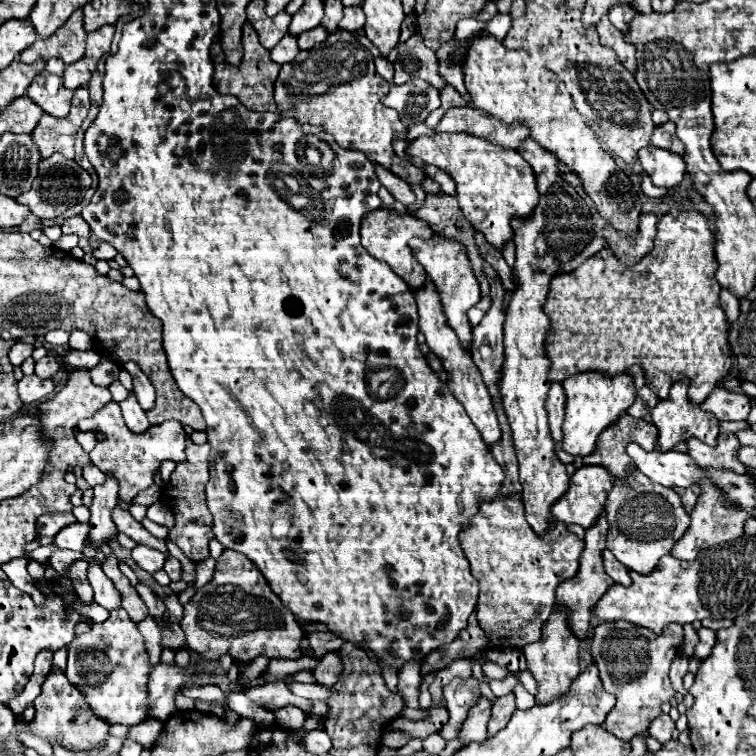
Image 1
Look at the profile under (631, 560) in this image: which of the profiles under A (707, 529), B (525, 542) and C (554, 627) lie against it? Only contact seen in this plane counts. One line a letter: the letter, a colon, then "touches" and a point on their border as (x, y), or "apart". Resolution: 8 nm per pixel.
A: touches (683, 534)
B: apart
C: apart

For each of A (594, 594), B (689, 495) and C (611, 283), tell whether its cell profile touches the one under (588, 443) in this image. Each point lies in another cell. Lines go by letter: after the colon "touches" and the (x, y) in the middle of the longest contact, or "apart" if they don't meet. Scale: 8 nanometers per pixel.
A: apart
B: apart
C: touches (594, 371)

